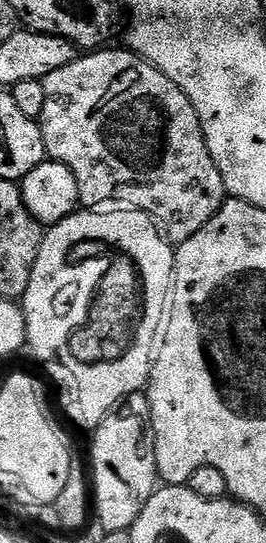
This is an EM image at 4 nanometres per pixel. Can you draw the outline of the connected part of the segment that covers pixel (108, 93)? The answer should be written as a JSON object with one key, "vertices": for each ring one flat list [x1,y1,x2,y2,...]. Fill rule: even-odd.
{"vertices":[[101,47,95,51,85,52,77,56,76,60,66,63,66,67,58,67,58,71,50,71,50,75,42,78,46,87,46,107,42,107,42,115,38,124,42,131,44,151,51,160,62,163,70,167,70,171,74,171,74,179,78,179,80,204,85,210,96,211,101,207,111,206,113,203,130,210,140,209,143,213,152,214,158,231,168,240,169,245,178,247,186,239,190,239,190,235,198,235,198,231,202,231,202,227,206,227,206,223,210,223,210,219,214,219,216,212,224,205,226,194,222,175,208,150,208,144,204,138,204,125,185,93,149,61,142,60,127,48,112,48]]}

